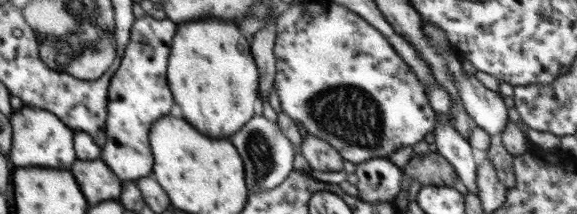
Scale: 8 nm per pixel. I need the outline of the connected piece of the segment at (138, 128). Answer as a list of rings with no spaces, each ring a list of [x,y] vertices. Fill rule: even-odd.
[[[145,16],[131,27],[120,68],[111,77],[108,88],[107,140],[103,145],[102,161],[125,182],[149,176],[154,165],[150,149],[150,126],[157,119],[176,111],[174,96],[167,80],[168,58],[177,24],[171,20]]]

